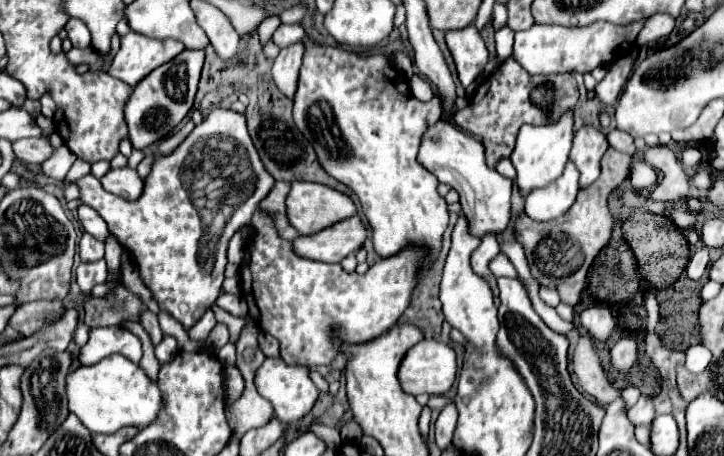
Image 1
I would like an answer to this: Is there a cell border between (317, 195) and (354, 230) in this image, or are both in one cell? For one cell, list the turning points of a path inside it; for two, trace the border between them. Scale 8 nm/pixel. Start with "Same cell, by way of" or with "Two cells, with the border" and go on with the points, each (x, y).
Two cells, with the border (300, 235), (316, 234), (341, 220), (346, 220), (356, 215)

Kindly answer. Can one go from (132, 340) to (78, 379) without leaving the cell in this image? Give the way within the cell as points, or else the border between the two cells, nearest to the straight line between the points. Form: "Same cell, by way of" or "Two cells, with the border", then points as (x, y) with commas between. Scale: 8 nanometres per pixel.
Two cells, with the border (80, 365), (91, 365), (100, 362), (103, 358), (106, 358), (108, 355), (116, 353), (122, 354), (131, 362), (138, 363)

